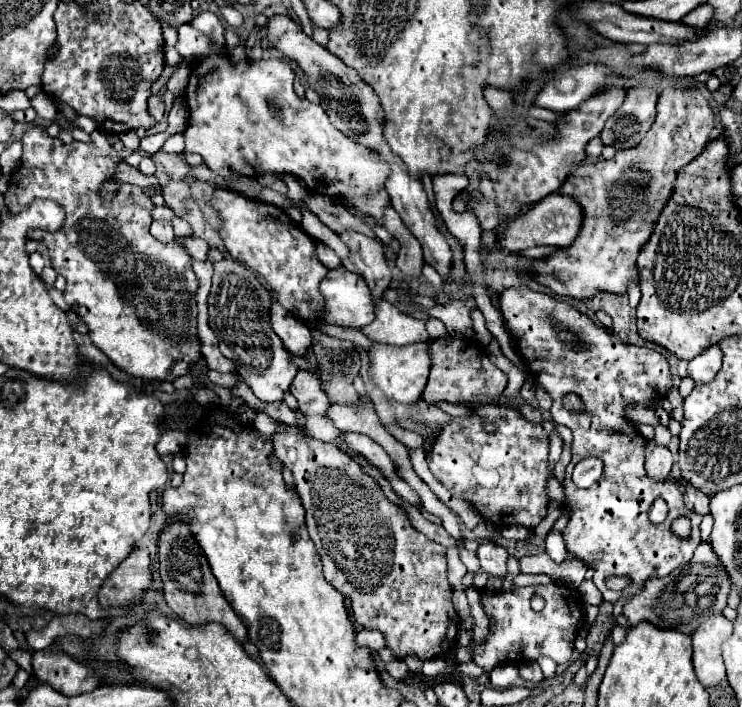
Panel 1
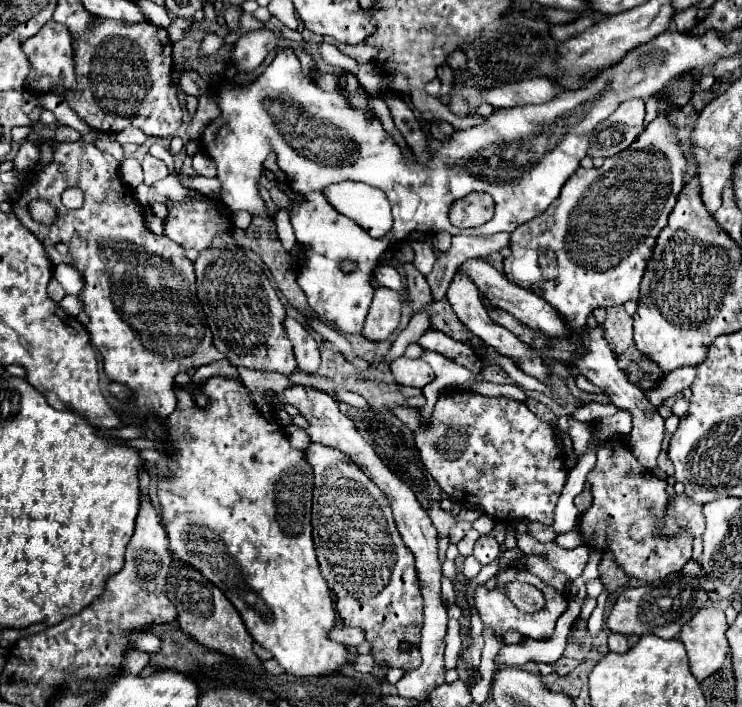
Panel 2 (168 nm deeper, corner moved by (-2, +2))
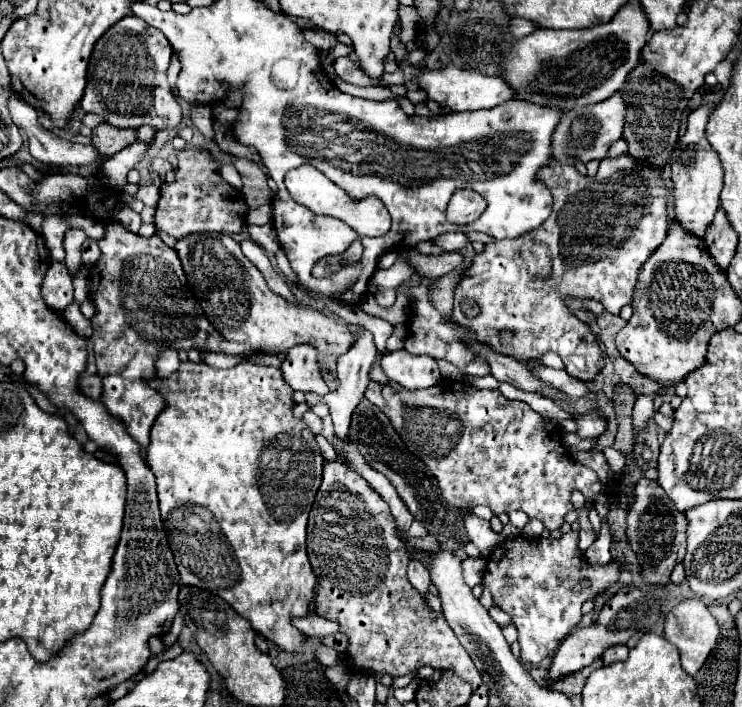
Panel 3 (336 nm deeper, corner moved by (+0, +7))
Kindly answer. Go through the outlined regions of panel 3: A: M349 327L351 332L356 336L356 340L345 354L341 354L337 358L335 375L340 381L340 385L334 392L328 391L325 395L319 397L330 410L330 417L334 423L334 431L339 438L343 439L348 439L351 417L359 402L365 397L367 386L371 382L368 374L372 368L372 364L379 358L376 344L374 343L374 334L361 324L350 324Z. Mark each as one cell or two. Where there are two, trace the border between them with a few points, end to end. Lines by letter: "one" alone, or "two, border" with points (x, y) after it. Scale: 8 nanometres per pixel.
A: one

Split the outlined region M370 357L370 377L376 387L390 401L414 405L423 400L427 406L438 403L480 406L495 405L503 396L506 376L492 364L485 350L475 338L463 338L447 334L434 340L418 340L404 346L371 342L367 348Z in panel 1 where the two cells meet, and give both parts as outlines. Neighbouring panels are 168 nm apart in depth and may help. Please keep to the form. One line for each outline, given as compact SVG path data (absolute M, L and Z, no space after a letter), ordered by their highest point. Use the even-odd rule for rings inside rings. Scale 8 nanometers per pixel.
M447 334L440 339L429 341L431 371L421 400L427 406L438 403L455 403L456 405L480 406L495 405L503 396L506 376L501 369L492 364L485 350L475 338L463 338Z
M418 340L414 344L404 346L372 341L367 351L368 357L370 357L369 376L390 402L414 405L421 401L431 371L429 341Z

